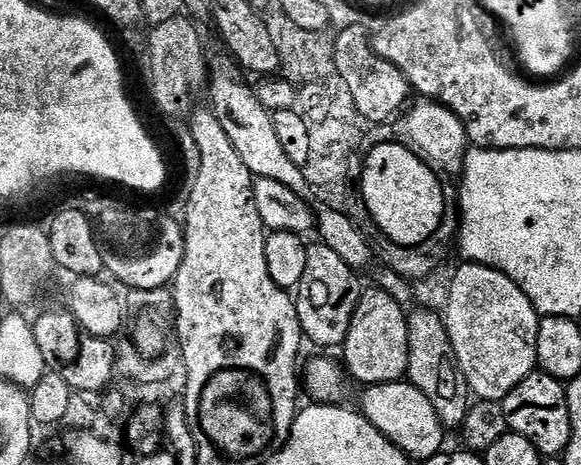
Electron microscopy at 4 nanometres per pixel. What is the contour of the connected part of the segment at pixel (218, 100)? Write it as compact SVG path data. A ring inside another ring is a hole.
M231 57L226 59L212 58L209 63L209 88L215 96L210 106L215 115L225 125L225 133L229 133L229 141L233 141L233 149L237 149L241 161L251 170L252 176L272 178L273 181L285 185L300 199L311 201L315 199L309 181L305 181L302 167L298 167L289 157L285 157L285 149L281 149L281 141L277 141L277 132L273 129L272 112L261 105L256 88L247 84L248 76L239 63Z

